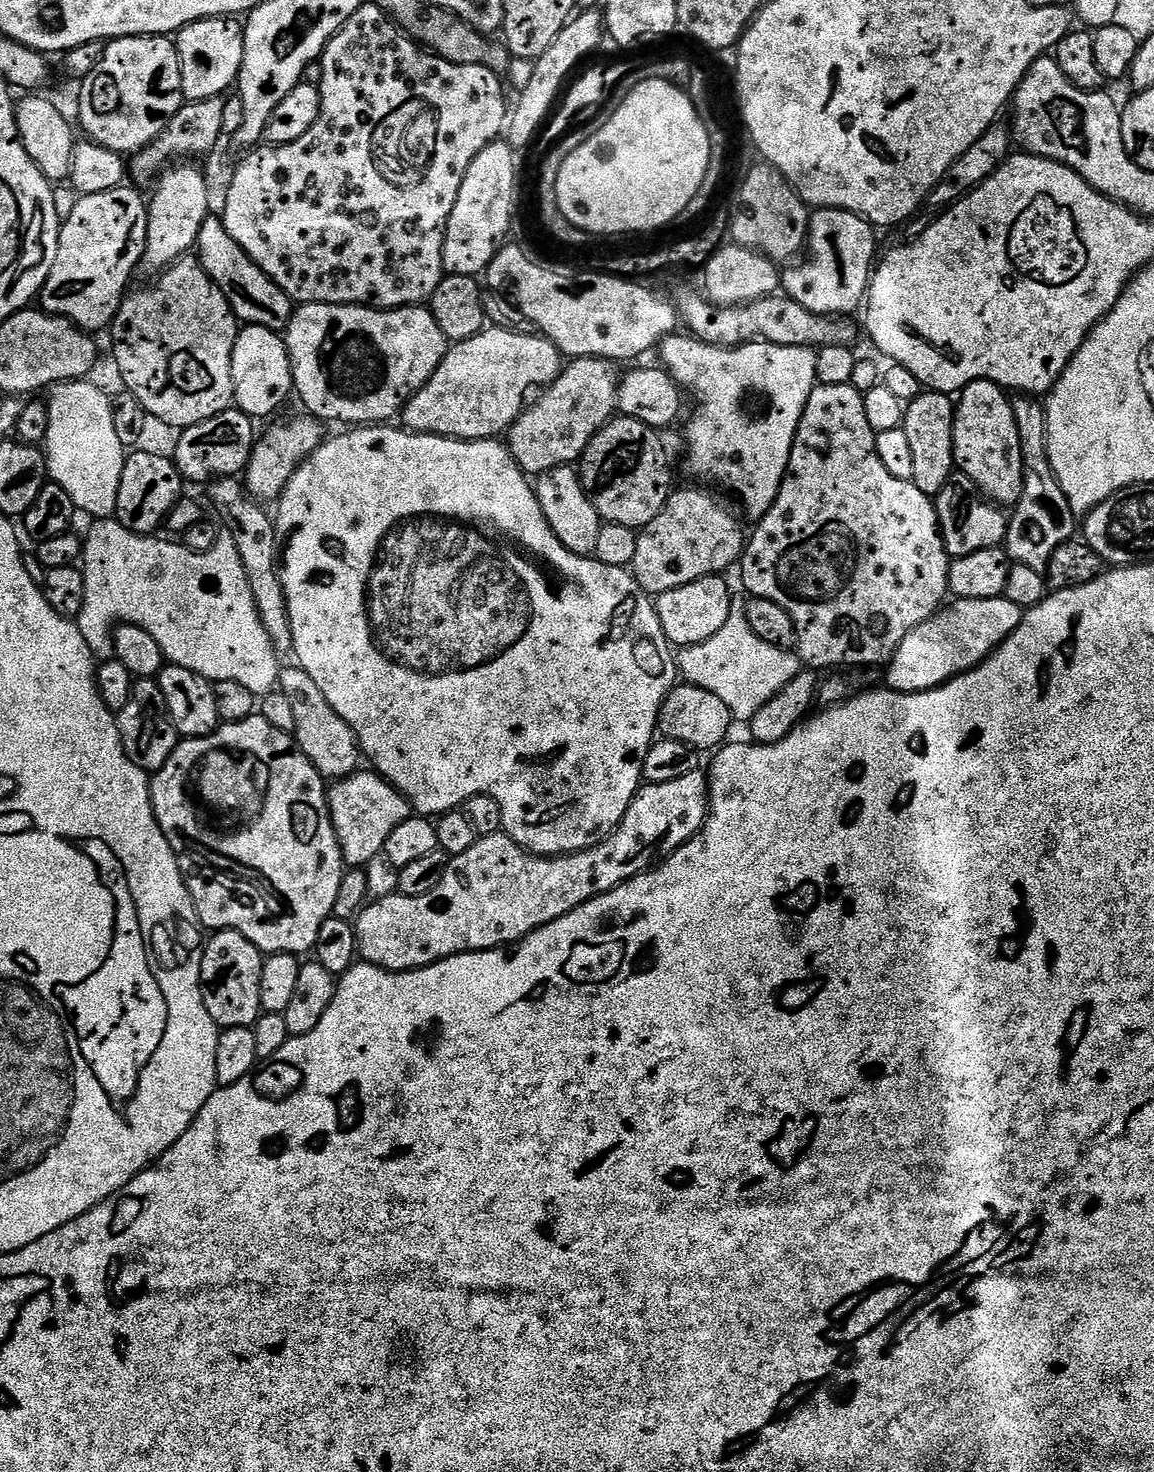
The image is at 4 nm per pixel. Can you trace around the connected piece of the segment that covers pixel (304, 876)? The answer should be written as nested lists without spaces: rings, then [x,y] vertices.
[[[257,714],[242,722],[221,723],[220,727],[208,736],[181,739],[176,745],[174,754],[170,754],[170,758],[166,758],[166,766],[162,766],[162,770],[158,770],[151,777],[150,791],[152,793],[152,813],[156,815],[158,826],[166,838],[166,842],[170,842],[176,860],[180,863],[188,892],[192,896],[196,913],[205,929],[241,932],[247,940],[254,942],[254,946],[264,954],[274,952],[305,954],[304,952],[311,953],[315,949],[318,932],[322,930],[322,922],[326,922],[329,916],[337,911],[336,899],[339,898],[340,887],[344,884],[346,865],[336,837],[336,827],[332,825],[332,815],[328,809],[326,781],[319,770],[300,753],[295,739],[289,733],[270,726],[270,722],[266,722],[266,718]]]

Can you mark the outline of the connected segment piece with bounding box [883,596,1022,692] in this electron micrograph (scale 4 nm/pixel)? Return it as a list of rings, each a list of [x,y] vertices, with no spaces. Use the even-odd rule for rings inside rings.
[[[986,598],[985,600],[958,600],[953,599],[947,606],[941,607],[926,622],[914,626],[906,638],[898,646],[898,650],[886,665],[883,683],[894,692],[925,692],[931,688],[937,688],[968,672],[971,668],[977,668],[980,663],[999,646],[1002,641],[1020,625],[1022,610],[1014,602],[998,598]]]

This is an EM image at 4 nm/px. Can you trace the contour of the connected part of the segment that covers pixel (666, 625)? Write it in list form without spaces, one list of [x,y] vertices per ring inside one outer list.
[[[723,575],[698,578],[686,586],[678,586],[674,590],[666,590],[655,597],[654,603],[658,622],[662,622],[662,630],[669,644],[677,649],[689,648],[695,644],[706,642],[706,638],[714,638],[722,626],[726,626],[726,618],[730,618],[733,589],[728,589]]]

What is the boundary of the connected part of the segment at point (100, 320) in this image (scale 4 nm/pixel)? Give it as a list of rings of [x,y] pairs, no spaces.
[[[121,186],[102,194],[81,195],[74,210],[63,217],[58,238],[58,258],[38,300],[43,311],[67,316],[85,332],[107,329],[129,291],[128,283],[141,267],[146,250],[149,201],[136,188]]]

